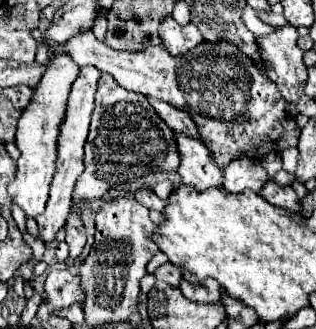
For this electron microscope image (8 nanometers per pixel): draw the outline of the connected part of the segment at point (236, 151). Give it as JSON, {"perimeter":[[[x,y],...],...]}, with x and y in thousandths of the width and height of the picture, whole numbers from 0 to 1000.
{"perimeter":[[[272,94],[234,106],[184,149],[165,143],[165,161],[196,161],[196,149],[222,149],[222,167],[247,198],[291,198],[348,222],[367,252],[405,277],[589,331],[690,508],[715,508],[728,489],[766,477],[829,483],[848,465],[943,441],[949,386],[937,380],[937,362],[905,343],[905,301],[741,131],[646,125],[576,167],[538,167],[519,137],[475,137],[449,155],[405,161],[348,149],[335,131],[316,131],[291,94]]]}

